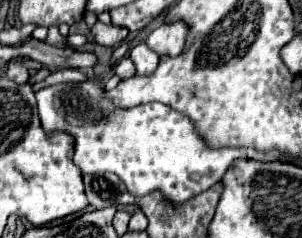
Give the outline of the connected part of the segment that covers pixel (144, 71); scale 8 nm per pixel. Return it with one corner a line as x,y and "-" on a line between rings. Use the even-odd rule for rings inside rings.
138,42
136,46
132,46
128,56
130,56
130,60
134,62
138,76
148,76
148,74
152,74
152,72
158,68
158,64
160,64
158,54
152,52
148,46
144,46
144,42

